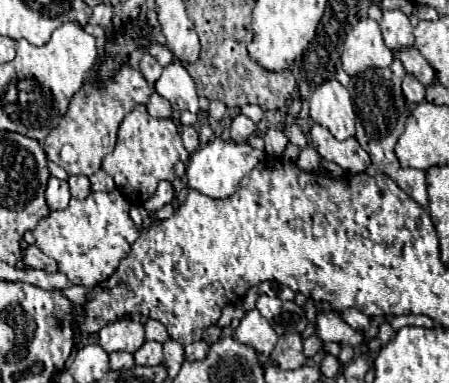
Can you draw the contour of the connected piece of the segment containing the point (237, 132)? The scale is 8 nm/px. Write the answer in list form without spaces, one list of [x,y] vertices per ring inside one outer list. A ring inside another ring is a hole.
[[[241,113],[237,117],[233,117],[233,121],[231,121],[231,139],[235,143],[245,143],[253,133],[255,133],[255,123],[249,117],[245,117]]]

